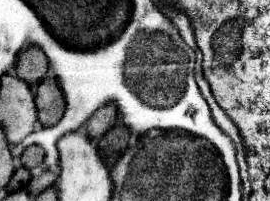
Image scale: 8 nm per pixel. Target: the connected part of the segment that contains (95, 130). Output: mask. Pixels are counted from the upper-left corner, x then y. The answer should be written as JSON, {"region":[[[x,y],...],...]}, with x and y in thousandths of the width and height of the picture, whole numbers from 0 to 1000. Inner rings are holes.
{"region":[[[385,522],[378,542],[363,542],[333,602],[319,612],[319,652],[333,682],[356,682],[370,692],[407,632],[430,622],[430,592],[437,592],[437,542],[430,522]]]}

